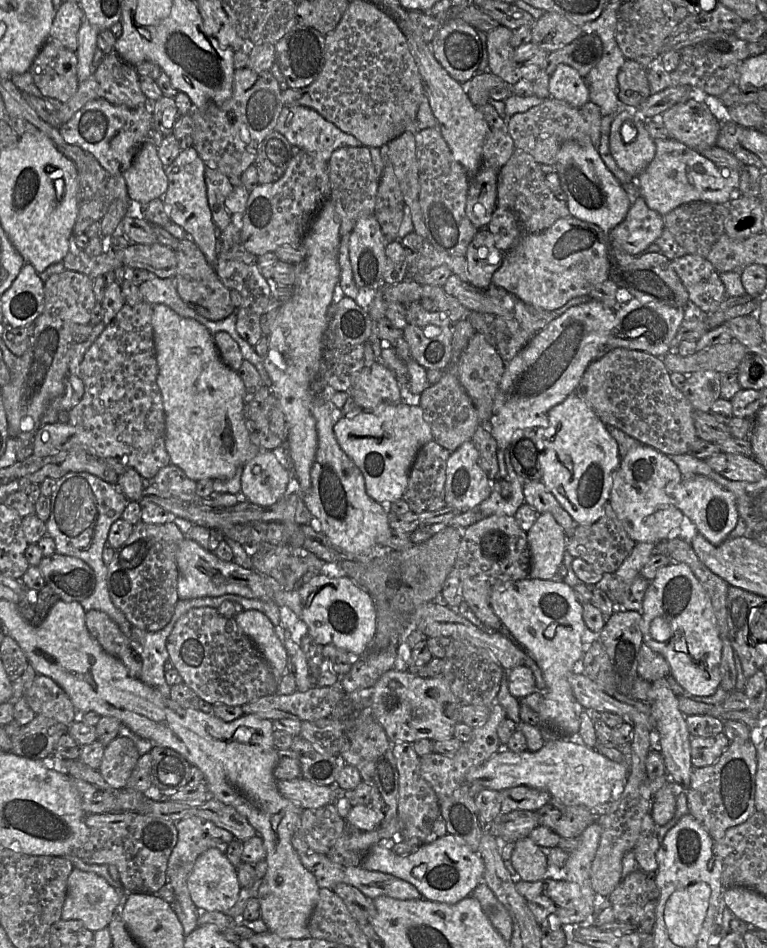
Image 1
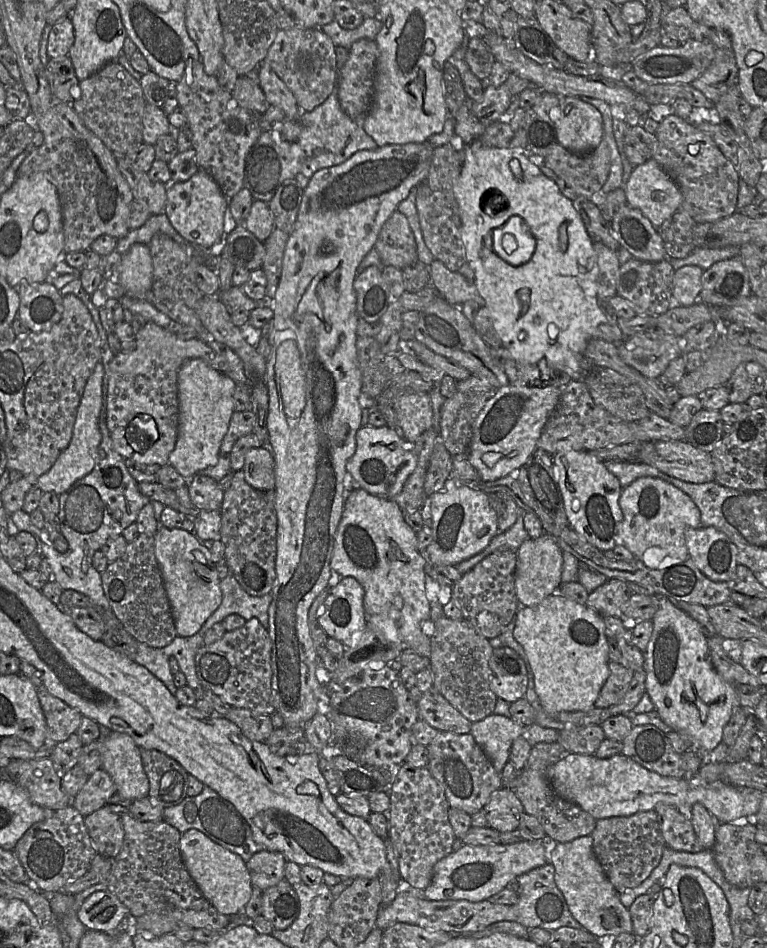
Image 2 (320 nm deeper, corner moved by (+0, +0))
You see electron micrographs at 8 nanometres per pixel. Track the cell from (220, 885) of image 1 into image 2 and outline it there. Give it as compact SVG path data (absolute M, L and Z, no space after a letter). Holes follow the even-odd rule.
M197 829L182 833L179 847L185 868L215 909L230 917L243 913L252 892L250 874L244 860Z

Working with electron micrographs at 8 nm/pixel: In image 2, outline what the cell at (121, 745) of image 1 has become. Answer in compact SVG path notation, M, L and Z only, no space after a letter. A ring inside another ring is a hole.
M103 769L96 770L72 799L71 806L83 816L87 816L105 806L110 797L117 792L110 775Z

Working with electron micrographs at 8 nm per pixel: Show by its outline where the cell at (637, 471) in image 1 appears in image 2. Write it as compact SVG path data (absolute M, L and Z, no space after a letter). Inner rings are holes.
M657 477L637 478L622 489L619 506L623 520L617 544L625 546L635 557L652 569L665 569L689 557L685 529L702 527L700 511L692 499L679 488Z

